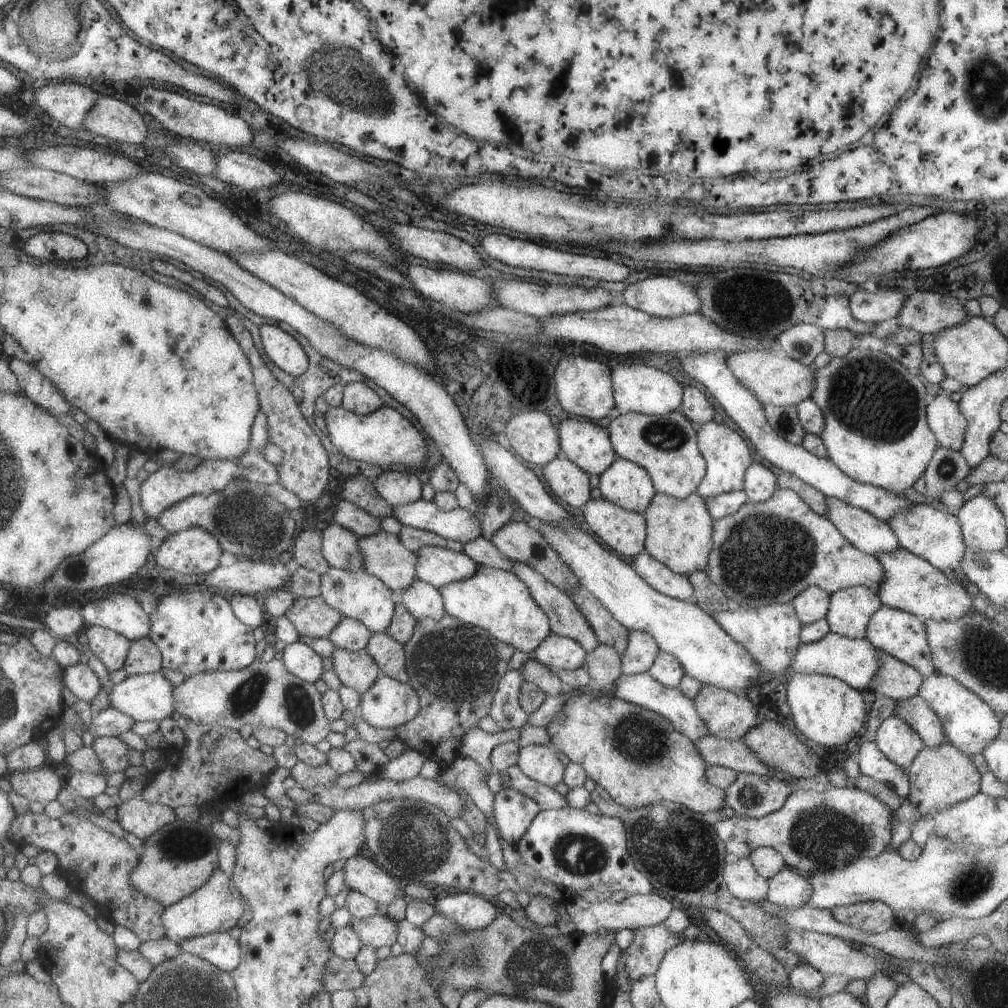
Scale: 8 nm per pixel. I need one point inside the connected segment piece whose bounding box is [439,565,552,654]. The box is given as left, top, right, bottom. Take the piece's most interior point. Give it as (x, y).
(497, 600)

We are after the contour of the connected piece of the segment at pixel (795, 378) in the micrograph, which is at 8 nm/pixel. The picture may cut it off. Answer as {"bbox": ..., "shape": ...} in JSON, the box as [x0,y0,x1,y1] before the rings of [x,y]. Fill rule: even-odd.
{"bbox":[725,350,813,406],"shape":[[[746,350],[725,358],[727,368],[735,376],[737,384],[747,388],[753,398],[762,405],[795,406],[799,400],[805,400],[811,396],[813,390],[813,370],[809,365],[799,364],[797,360],[791,360],[785,356],[783,350]]]}

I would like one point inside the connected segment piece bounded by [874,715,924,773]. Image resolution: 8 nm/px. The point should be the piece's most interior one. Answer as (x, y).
(897, 741)

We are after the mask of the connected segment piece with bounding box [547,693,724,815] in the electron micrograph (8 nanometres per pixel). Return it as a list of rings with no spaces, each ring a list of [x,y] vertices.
[[[580,693],[565,704],[562,712],[547,724],[553,744],[623,808],[670,801],[703,815],[724,807],[723,789],[705,780],[707,765],[693,742],[679,734],[663,716],[609,693],[601,697]]]

